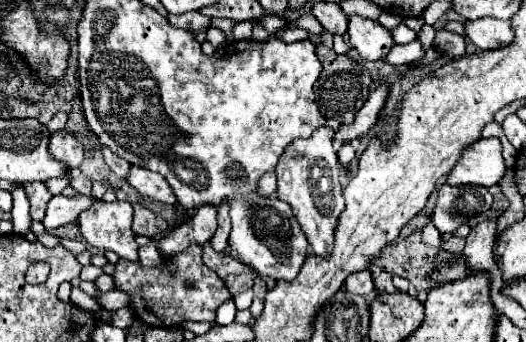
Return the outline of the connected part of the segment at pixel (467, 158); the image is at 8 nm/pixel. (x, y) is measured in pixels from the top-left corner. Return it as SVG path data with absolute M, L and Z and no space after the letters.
M480 138L470 148L466 148L458 160L458 164L450 170L446 182L448 184L478 184L478 186L494 186L506 172L506 164L502 158L502 144L498 138Z

